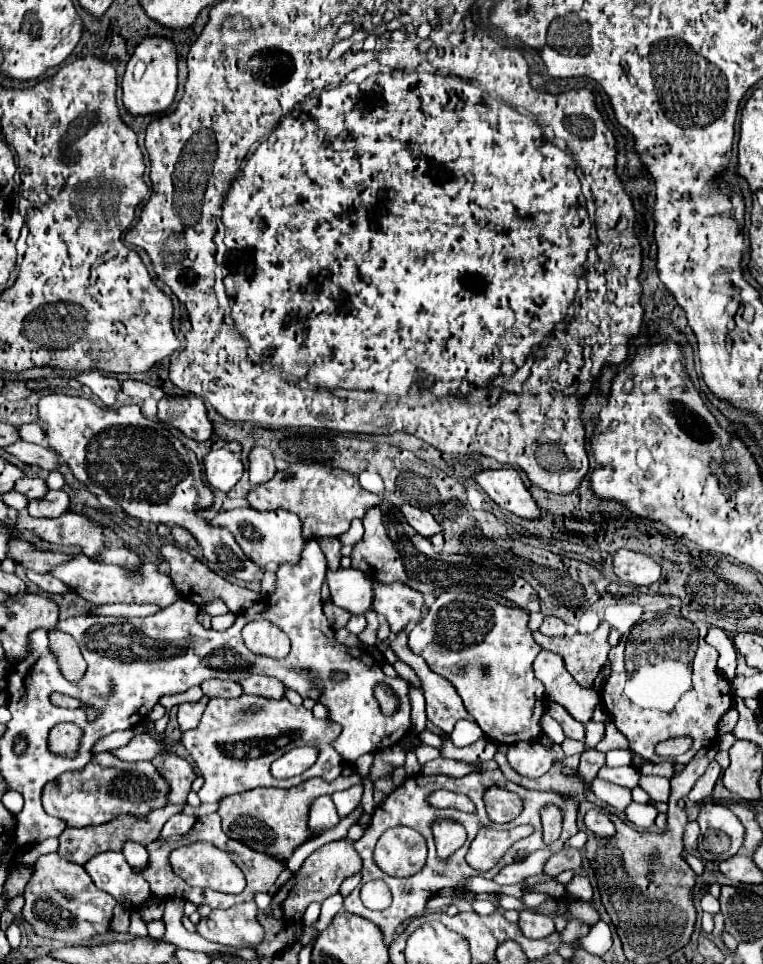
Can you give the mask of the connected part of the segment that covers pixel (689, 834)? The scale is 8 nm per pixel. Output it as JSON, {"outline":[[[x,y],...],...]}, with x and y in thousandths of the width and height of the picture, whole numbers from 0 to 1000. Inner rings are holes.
{"outline":[[[902,854],[899,856],[899,864],[896,864],[896,879],[899,879],[902,885],[915,881],[915,866],[917,866],[915,854]]]}

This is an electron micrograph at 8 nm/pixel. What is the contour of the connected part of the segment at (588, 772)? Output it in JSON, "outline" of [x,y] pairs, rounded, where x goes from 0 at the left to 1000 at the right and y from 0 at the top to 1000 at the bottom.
{"outline":[[[771,779],[771,781],[763,781],[760,783],[760,802],[768,806],[768,808],[779,808],[784,798],[792,796],[792,781],[784,781],[784,779]]]}

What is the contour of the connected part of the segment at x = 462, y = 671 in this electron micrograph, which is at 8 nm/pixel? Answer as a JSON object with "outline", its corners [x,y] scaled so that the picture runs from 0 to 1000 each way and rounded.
{"outline":[[[582,613],[561,638],[537,655],[535,673],[556,682],[569,698],[595,711],[611,738],[640,767],[671,773],[710,765],[708,744],[716,738],[713,711],[700,702],[697,694],[710,673],[697,663],[689,634],[621,615]]]}

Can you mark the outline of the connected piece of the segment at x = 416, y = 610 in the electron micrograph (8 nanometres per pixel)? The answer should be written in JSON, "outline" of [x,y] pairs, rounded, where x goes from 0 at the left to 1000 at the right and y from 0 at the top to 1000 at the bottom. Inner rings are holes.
{"outline":[[[490,605],[490,632],[509,642],[516,659],[532,655],[537,646],[548,646],[553,642],[553,630],[553,615],[527,605]]]}

